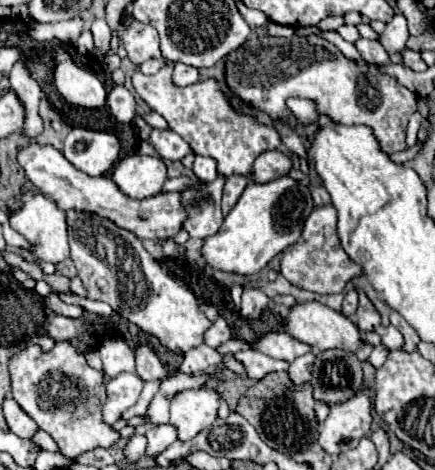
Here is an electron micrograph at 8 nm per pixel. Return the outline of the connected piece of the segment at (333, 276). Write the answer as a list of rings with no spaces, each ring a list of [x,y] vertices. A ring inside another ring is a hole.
[[[320,206],[312,210],[310,218],[304,224],[302,238],[294,246],[286,248],[282,254],[280,272],[290,284],[310,292],[318,292],[318,294],[336,294],[344,290],[348,280],[362,274],[360,266],[352,262],[350,256],[342,250],[342,244],[336,232],[336,222],[338,222],[338,216],[334,206]]]

